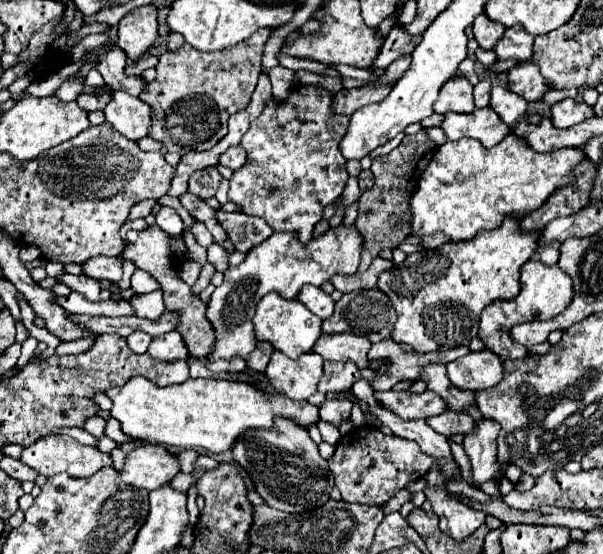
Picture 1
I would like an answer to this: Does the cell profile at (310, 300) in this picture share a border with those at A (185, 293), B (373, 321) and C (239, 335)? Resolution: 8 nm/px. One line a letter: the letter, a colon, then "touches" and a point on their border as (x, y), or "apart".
A: apart
B: touches (332, 314)
C: touches (306, 284)

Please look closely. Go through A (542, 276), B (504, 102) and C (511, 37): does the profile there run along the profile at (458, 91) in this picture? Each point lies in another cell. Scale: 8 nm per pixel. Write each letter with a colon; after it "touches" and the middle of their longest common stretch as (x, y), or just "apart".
A: apart
B: apart
C: apart

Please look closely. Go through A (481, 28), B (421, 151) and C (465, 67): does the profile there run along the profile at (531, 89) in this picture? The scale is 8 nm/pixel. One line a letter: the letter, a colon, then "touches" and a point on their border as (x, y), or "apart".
A: apart
B: apart
C: apart

